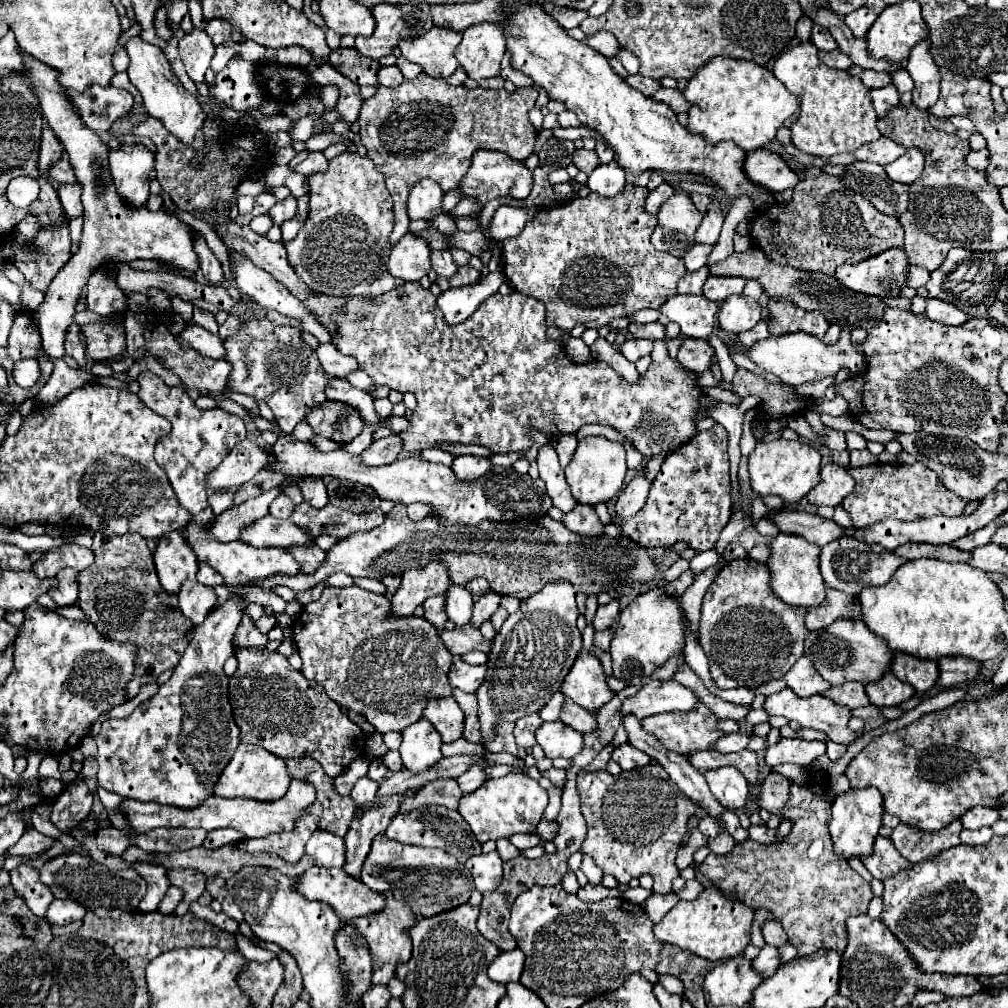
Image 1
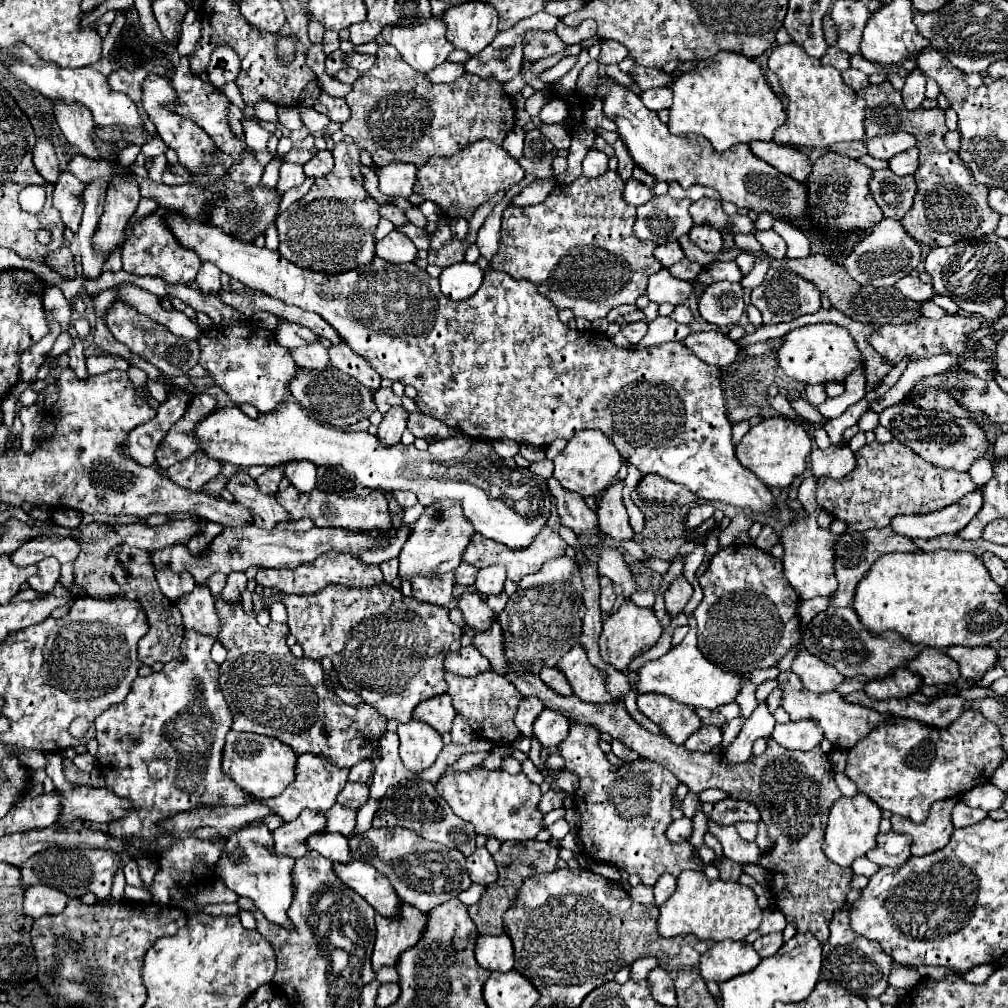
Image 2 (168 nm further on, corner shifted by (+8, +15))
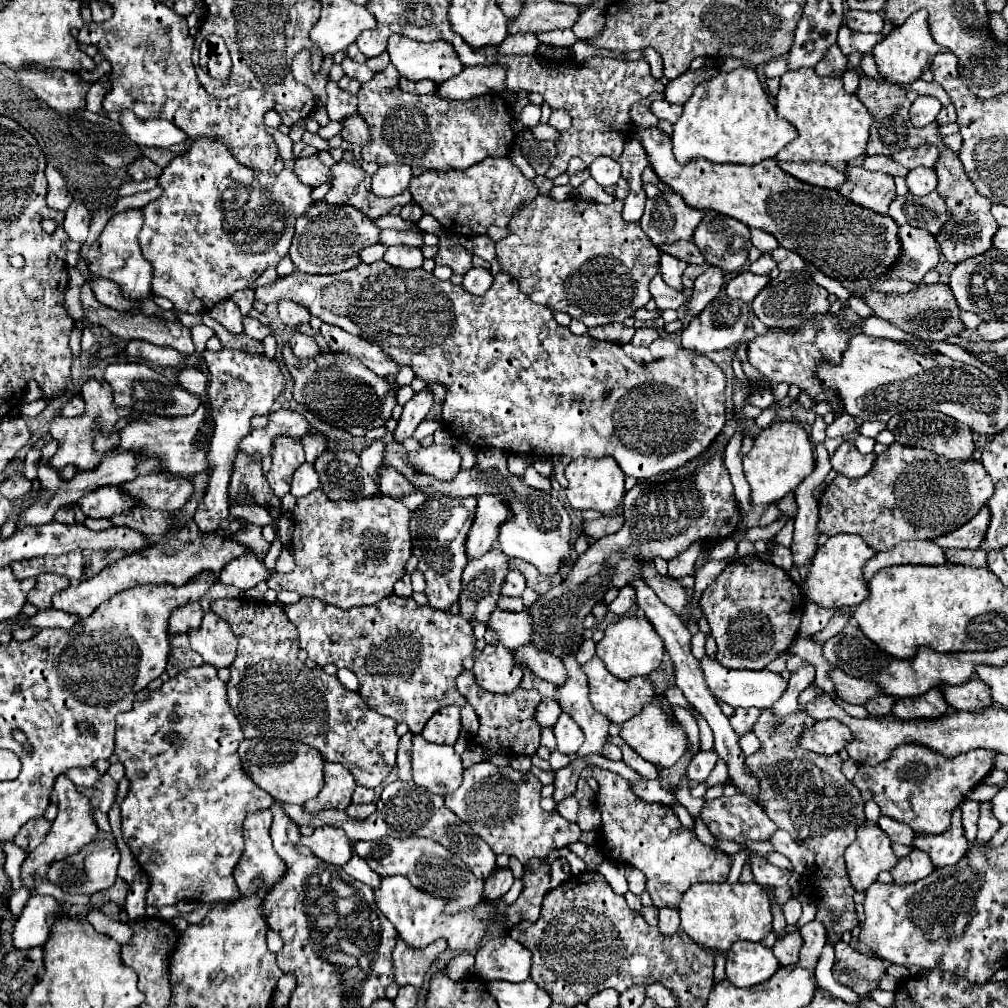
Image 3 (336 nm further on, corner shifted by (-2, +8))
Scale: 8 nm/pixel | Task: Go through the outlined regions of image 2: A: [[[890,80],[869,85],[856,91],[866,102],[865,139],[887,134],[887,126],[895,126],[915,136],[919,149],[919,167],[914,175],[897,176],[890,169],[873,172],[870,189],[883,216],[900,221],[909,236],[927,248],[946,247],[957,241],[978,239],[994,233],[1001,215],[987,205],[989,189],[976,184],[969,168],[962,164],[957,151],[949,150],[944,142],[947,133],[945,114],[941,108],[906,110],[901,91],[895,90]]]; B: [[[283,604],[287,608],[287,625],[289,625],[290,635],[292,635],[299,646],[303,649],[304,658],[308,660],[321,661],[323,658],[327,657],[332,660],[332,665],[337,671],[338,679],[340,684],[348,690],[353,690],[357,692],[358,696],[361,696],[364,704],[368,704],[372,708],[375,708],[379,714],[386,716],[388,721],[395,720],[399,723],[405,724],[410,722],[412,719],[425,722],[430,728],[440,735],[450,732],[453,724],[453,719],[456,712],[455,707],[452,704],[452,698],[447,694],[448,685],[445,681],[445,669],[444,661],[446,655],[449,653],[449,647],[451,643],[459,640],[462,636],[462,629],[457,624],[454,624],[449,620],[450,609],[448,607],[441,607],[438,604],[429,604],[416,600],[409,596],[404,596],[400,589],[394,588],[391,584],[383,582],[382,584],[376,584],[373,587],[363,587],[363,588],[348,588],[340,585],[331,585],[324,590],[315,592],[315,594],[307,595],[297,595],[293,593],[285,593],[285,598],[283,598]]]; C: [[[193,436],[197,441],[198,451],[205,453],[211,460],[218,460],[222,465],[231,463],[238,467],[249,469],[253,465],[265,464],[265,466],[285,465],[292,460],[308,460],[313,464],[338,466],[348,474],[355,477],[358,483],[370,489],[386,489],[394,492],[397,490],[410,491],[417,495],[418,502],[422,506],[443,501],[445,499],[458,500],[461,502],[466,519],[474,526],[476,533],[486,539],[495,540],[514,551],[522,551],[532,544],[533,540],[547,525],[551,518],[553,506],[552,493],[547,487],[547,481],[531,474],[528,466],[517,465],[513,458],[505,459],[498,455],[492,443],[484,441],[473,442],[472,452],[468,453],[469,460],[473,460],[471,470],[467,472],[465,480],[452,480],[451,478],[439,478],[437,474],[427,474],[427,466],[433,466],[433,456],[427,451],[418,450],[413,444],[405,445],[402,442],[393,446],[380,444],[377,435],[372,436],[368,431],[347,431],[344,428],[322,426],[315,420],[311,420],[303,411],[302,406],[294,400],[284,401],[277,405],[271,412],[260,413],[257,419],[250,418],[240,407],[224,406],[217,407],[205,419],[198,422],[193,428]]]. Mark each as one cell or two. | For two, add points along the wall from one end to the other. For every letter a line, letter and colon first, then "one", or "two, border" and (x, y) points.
A: two, border (914, 175), (917, 189), (913, 196), (913, 203), (900, 221)
B: two, border (446, 693), (423, 699), (413, 709), (412, 718)
C: one

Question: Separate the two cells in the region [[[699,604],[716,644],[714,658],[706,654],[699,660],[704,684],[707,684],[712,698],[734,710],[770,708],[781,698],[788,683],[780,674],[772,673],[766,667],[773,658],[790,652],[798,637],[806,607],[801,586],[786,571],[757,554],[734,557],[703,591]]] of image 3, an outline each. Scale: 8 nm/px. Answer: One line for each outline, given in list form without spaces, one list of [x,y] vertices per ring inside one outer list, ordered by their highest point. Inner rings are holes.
[[[756,554],[731,559],[703,591],[699,604],[716,644],[714,660],[731,670],[762,671],[773,658],[790,652],[798,637],[806,598],[786,571]]]
[[[706,654],[699,660],[700,672],[704,677],[704,684],[707,684],[708,691],[716,702],[728,704],[734,710],[742,708],[759,708],[759,710],[770,708],[781,694],[785,692],[788,685],[778,673],[772,673],[766,668],[762,671],[755,670],[731,670],[720,665],[712,656]]]

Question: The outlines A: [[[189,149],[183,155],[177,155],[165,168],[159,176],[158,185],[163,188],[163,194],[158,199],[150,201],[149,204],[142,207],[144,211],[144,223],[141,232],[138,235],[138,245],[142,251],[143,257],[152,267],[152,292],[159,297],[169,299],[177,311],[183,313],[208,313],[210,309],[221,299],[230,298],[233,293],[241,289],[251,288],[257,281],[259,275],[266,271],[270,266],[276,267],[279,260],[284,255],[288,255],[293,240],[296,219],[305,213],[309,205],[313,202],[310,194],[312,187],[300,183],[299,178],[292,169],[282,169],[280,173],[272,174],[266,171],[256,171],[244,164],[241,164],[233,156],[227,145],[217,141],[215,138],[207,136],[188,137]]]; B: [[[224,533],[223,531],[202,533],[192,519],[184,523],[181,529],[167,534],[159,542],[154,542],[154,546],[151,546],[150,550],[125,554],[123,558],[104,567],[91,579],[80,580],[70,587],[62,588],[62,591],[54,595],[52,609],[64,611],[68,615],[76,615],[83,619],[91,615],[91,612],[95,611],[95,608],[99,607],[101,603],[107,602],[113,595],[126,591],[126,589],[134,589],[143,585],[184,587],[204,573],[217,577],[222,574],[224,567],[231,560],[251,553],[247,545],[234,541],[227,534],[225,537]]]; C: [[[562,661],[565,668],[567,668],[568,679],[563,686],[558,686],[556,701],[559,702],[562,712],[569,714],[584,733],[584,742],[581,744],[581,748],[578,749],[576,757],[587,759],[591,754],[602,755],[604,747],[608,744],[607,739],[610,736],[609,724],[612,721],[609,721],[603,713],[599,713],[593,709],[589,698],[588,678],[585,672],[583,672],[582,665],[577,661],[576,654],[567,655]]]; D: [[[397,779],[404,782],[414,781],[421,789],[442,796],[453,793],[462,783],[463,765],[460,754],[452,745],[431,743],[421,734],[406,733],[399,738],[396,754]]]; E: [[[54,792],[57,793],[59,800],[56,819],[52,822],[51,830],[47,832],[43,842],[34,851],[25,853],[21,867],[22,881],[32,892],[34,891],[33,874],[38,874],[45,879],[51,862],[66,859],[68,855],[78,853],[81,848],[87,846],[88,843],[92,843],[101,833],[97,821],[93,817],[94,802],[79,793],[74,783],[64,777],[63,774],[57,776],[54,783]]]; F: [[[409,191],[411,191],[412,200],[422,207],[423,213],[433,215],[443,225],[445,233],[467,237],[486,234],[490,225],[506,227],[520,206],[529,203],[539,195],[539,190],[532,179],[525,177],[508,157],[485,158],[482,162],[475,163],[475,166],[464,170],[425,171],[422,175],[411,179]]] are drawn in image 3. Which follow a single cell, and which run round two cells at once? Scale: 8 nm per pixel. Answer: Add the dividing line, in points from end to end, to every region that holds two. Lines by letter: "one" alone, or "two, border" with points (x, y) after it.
A: one
B: one
C: one
D: two, border (412, 734), (410, 750), (412, 779)
E: one
F: one

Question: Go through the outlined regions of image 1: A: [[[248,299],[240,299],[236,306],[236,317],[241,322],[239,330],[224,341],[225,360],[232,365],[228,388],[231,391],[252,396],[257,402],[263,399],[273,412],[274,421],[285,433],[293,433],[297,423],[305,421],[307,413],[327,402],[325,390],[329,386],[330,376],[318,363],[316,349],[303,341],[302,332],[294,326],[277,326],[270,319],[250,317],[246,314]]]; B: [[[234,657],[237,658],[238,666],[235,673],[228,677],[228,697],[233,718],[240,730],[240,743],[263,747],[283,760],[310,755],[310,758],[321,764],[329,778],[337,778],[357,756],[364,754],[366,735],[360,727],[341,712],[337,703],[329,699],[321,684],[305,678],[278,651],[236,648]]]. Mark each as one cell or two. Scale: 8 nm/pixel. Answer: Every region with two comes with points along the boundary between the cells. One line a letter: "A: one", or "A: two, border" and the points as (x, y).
A: one
B: one

